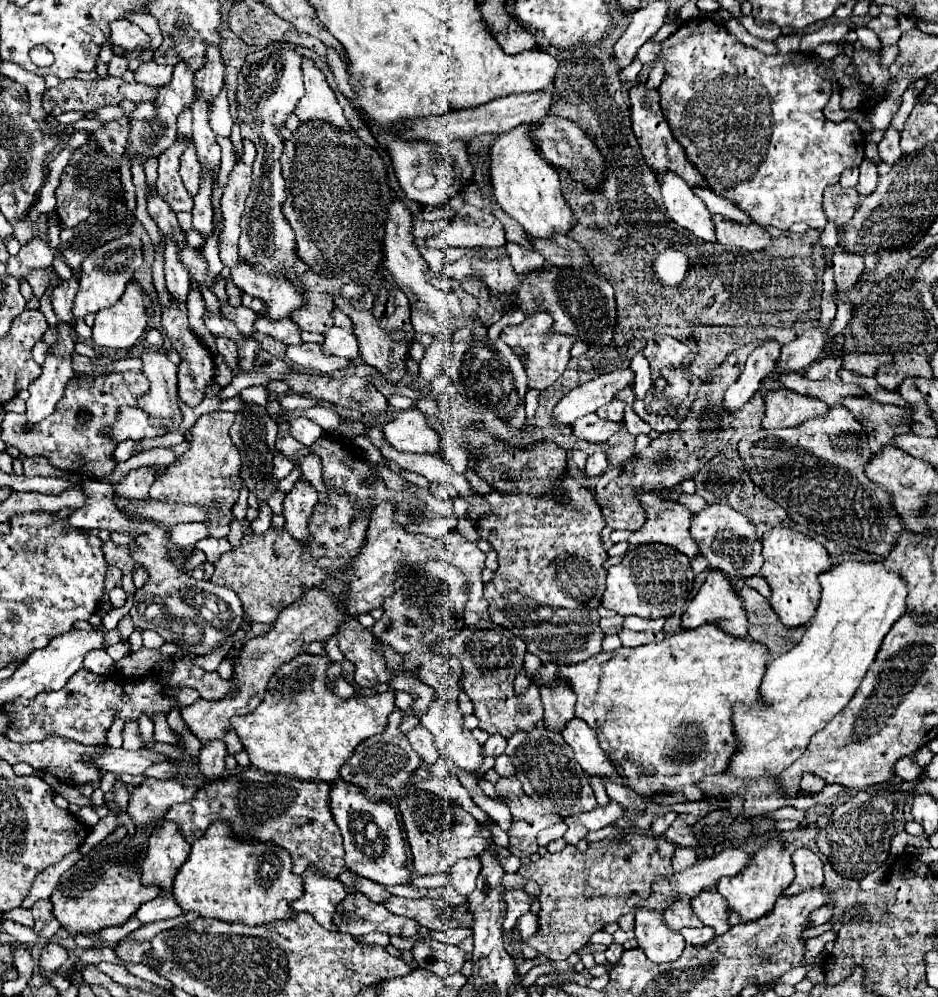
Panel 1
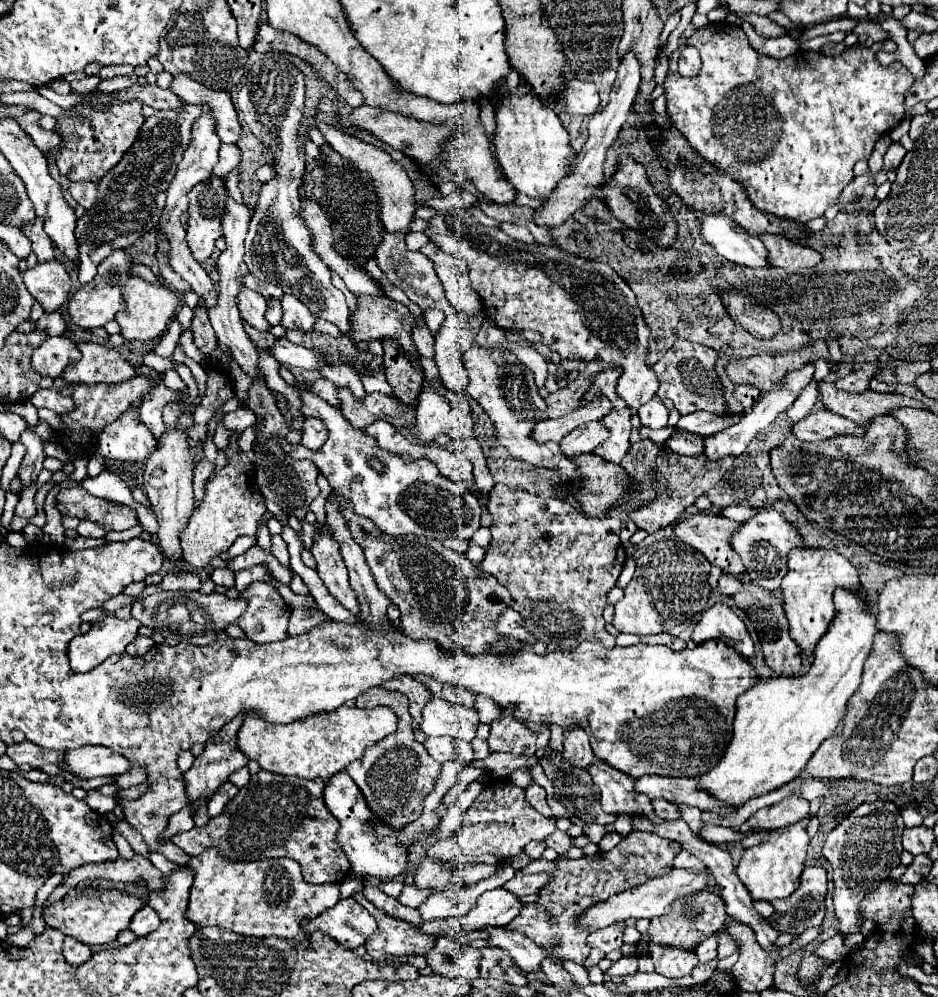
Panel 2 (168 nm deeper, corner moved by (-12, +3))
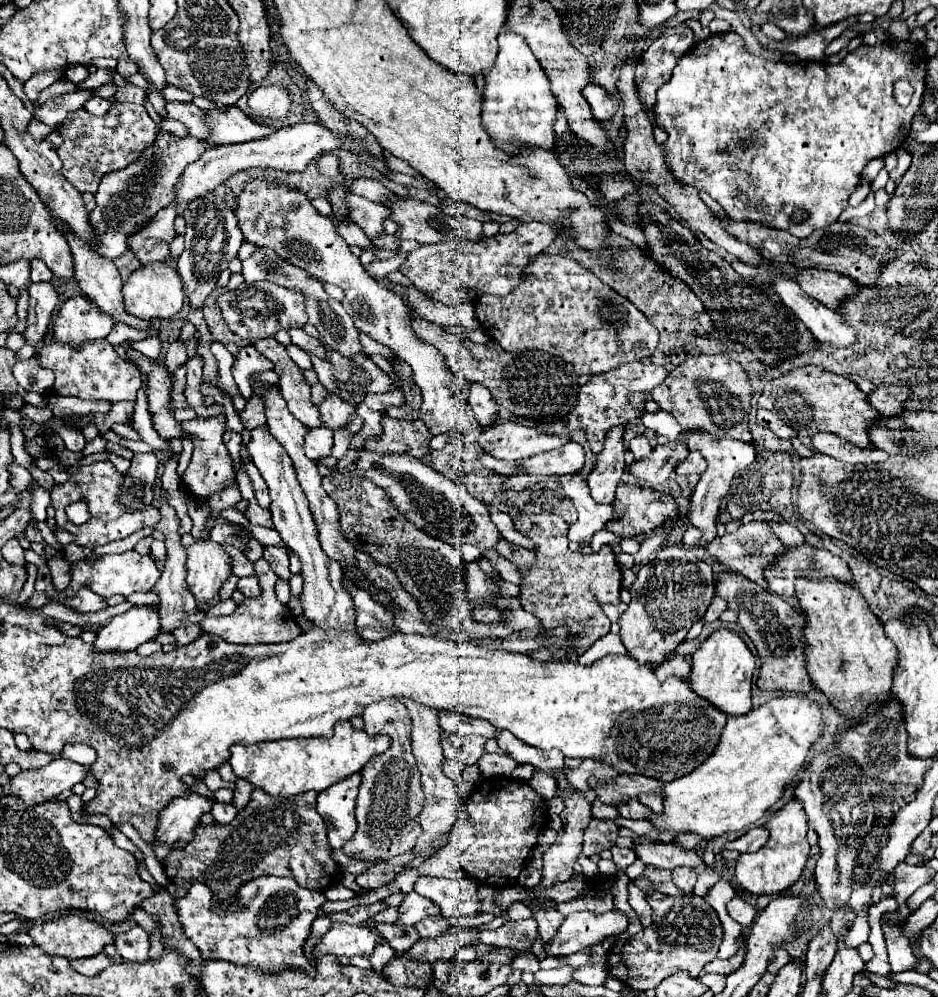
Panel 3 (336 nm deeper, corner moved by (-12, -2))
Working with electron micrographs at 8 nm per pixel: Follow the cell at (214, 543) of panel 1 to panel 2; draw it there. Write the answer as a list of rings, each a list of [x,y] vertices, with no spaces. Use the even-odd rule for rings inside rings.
[[[214,569],[212,571],[212,581],[216,583],[216,587],[232,589],[234,587],[234,571],[230,571],[230,569]]]

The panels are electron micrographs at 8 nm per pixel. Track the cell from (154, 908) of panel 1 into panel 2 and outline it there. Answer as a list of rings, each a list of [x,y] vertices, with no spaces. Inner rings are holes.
[[[144,905],[130,921],[130,931],[136,935],[136,937],[144,937],[152,931],[156,931],[160,925],[158,921],[158,913],[154,913],[154,909],[150,909],[150,905]]]

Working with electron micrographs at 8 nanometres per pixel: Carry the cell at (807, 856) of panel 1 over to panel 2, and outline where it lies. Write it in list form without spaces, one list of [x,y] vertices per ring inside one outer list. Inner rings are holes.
[[[806,867],[798,879],[798,889],[786,899],[774,899],[774,913],[780,917],[772,923],[778,933],[802,935],[808,927],[818,927],[824,919],[826,871],[822,867]]]

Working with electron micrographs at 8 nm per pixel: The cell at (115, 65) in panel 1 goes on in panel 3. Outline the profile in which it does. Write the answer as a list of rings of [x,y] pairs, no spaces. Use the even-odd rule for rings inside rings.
[[[94,96],[94,98],[90,98],[90,100],[84,104],[84,108],[86,108],[90,114],[96,114],[96,116],[106,114],[106,110],[110,110],[110,106],[112,106],[112,102],[106,100],[106,98],[102,98],[102,96]]]

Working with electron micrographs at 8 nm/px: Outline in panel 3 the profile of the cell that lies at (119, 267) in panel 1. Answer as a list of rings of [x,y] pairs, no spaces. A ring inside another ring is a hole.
[[[76,294],[58,310],[54,320],[54,336],[58,342],[76,346],[86,340],[106,338],[112,332],[112,326],[114,318],[106,318],[106,314],[94,306],[94,300]]]

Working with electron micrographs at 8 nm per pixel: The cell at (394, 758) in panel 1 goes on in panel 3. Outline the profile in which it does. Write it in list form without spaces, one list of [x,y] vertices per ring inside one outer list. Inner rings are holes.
[[[384,698],[366,706],[364,714],[366,732],[380,732],[392,738],[392,744],[386,752],[370,758],[362,768],[362,784],[356,804],[358,830],[356,836],[342,848],[346,854],[374,860],[374,858],[392,858],[414,848],[422,828],[418,826],[418,814],[424,806],[424,792],[418,778],[418,764],[410,748],[410,716],[406,706],[396,698]]]

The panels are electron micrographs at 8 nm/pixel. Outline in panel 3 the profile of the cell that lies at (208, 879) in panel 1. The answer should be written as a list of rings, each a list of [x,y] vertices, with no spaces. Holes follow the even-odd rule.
[[[262,876],[262,878],[254,878],[254,882],[246,882],[246,886],[238,888],[238,900],[232,902],[230,906],[226,906],[226,902],[214,904],[214,892],[210,890],[210,886],[200,882],[192,882],[186,896],[174,900],[178,920],[182,924],[182,932],[198,946],[202,958],[222,958],[234,964],[252,964],[268,972],[276,972],[284,968],[300,968],[306,970],[310,976],[316,974],[316,968],[304,956],[304,942],[308,940],[312,922],[320,916],[322,912],[320,908],[324,902],[326,896],[322,892],[306,890],[298,886],[294,878],[280,878],[280,876]]]

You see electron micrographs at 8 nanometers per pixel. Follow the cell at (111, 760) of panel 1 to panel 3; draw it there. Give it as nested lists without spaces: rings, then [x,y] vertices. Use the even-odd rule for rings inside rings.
[[[56,758],[48,766],[36,770],[22,770],[10,780],[10,792],[22,798],[28,806],[54,800],[64,790],[82,782],[90,774],[90,766],[72,762],[68,758]]]

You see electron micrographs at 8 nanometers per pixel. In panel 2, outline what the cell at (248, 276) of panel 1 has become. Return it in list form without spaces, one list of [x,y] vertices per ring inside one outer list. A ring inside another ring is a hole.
[[[290,295],[282,297],[282,309],[284,309],[284,319],[282,325],[286,329],[298,329],[298,331],[312,331],[314,325],[314,315],[296,299]]]

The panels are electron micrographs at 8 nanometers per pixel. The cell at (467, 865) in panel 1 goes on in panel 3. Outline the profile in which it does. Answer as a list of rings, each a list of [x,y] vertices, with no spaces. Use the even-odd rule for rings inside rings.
[[[438,914],[438,916],[424,918],[422,922],[416,922],[414,928],[418,930],[420,938],[430,938],[430,936],[438,936],[438,934],[446,932],[450,928],[450,922],[448,922],[448,918],[442,918],[442,914]]]

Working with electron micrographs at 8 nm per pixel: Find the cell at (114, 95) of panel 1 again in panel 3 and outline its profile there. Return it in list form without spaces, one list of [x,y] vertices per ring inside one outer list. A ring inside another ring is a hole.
[[[166,102],[166,114],[174,120],[180,120],[186,128],[188,134],[206,140],[208,138],[208,128],[204,124],[204,112],[192,104],[192,102]]]

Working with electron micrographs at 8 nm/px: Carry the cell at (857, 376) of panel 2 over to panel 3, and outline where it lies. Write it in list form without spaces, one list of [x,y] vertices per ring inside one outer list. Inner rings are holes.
[[[880,384],[874,388],[874,392],[868,394],[868,402],[880,412],[880,414],[898,414],[904,410],[902,402],[908,400],[910,388],[900,388],[896,384]]]

